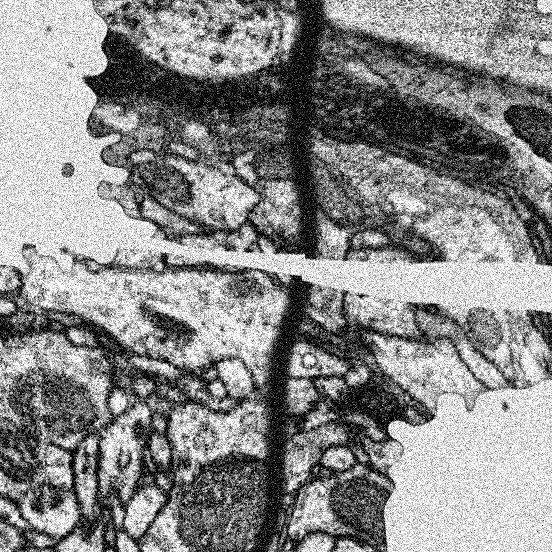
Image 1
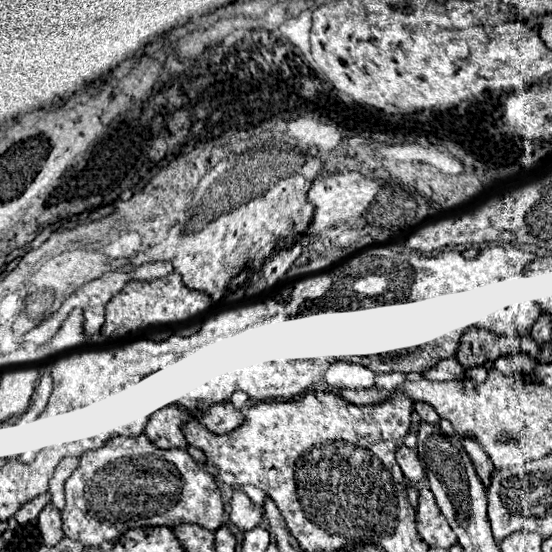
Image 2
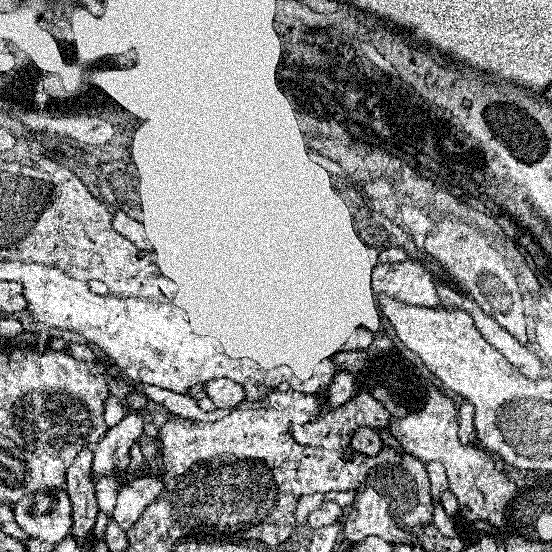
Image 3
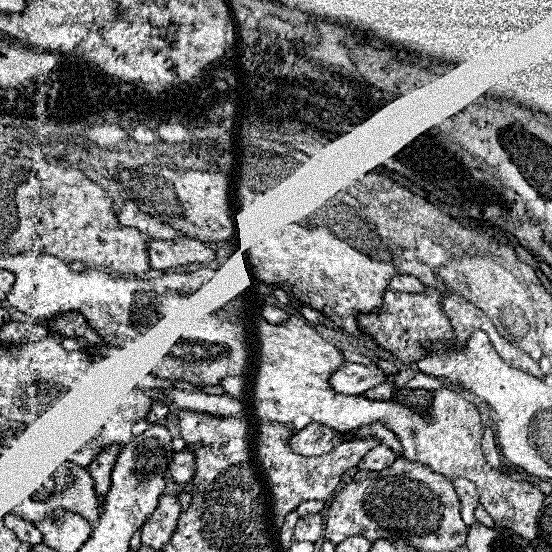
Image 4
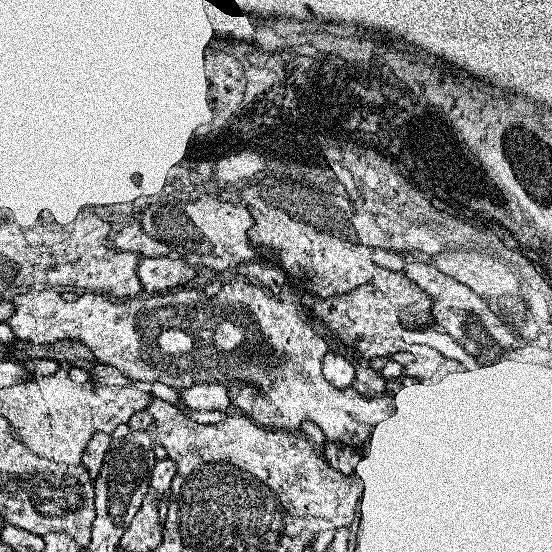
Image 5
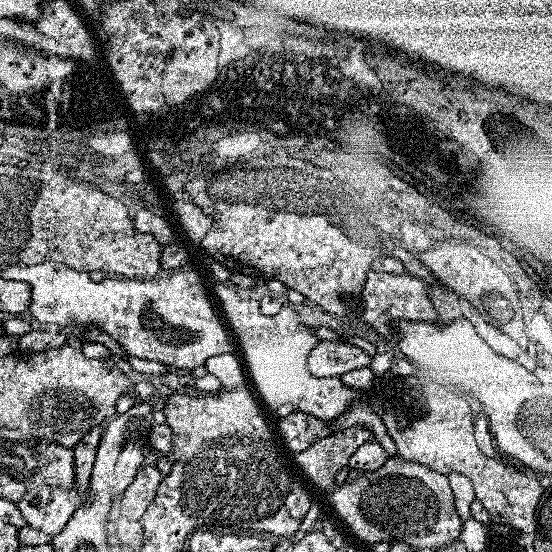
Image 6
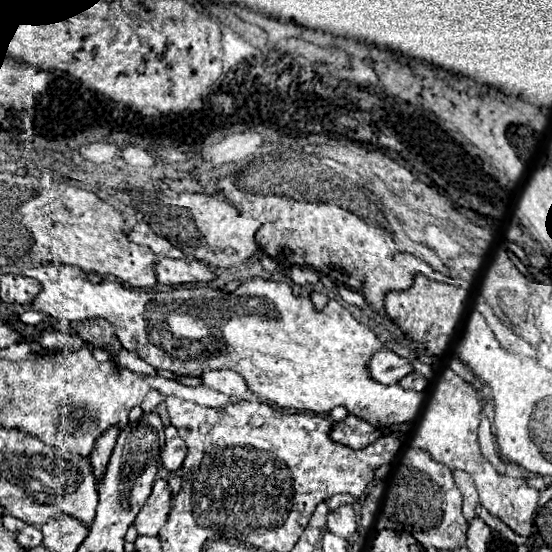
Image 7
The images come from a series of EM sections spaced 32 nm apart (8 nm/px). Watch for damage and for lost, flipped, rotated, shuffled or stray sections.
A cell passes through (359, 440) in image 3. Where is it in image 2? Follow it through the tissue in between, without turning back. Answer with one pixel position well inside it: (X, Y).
(163, 430)

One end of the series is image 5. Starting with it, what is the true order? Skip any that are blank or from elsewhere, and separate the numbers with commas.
5, 2, 7, 4, 6, 1, 3

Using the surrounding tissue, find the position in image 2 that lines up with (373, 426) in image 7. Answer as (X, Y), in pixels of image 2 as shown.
(205, 408)

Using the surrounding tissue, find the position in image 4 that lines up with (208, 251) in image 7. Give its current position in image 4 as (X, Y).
(197, 228)

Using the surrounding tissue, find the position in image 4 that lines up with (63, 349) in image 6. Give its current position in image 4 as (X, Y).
(42, 340)

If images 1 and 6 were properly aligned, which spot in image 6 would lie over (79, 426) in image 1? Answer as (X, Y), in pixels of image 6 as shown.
(83, 427)

